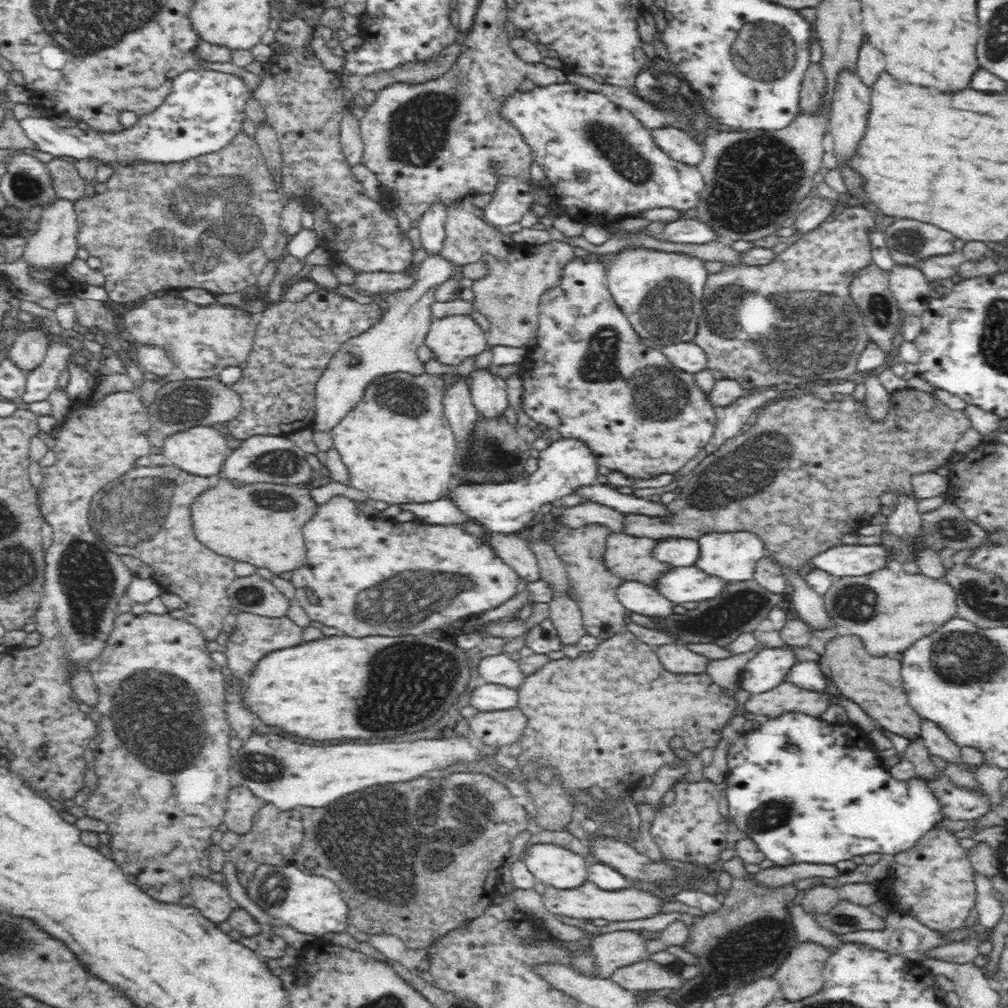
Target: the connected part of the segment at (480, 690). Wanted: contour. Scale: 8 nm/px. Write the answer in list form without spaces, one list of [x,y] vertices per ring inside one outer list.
[[[484,682],[471,694],[471,704],[480,711],[518,709],[519,691],[500,683]]]

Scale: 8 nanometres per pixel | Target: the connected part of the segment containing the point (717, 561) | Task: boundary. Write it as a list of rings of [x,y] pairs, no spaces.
[[[751,531],[718,532],[704,535],[698,541],[702,556],[697,567],[730,583],[753,580],[756,567],[768,556],[766,544]]]

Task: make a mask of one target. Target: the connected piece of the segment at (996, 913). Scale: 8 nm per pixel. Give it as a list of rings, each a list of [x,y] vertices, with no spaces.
[[[978,875],[976,886],[978,886],[979,896],[975,900],[977,911],[979,912],[978,924],[984,930],[992,930],[1004,916],[1004,909],[1002,909],[1002,901],[992,896],[992,881],[985,879]]]

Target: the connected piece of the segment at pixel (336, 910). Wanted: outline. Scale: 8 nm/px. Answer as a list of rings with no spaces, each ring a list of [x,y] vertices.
[[[296,862],[260,863],[248,877],[248,886],[245,888],[248,896],[254,904],[271,914],[274,920],[284,922],[302,934],[317,937],[324,933],[344,931],[347,906],[342,900],[340,889],[330,879],[312,875]]]

